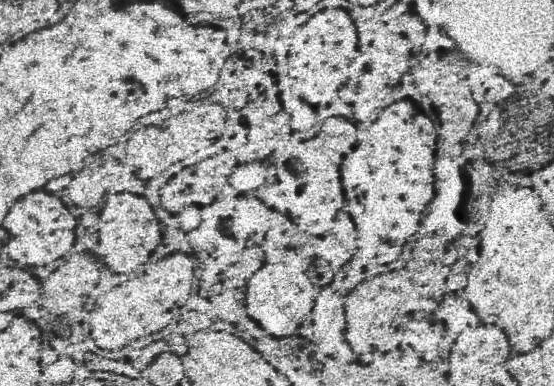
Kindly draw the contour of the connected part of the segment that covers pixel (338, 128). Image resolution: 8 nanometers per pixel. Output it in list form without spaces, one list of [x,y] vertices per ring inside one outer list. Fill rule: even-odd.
[[[328,118],[320,134],[314,140],[302,144],[300,154],[284,162],[286,178],[278,178],[276,184],[282,190],[282,210],[292,218],[298,230],[306,230],[314,236],[324,236],[328,226],[346,206],[348,186],[340,174],[342,160],[356,144],[354,124],[344,118]]]

